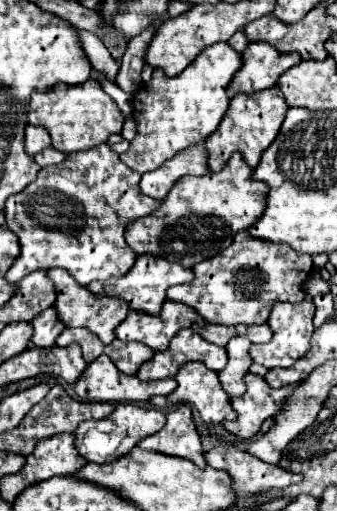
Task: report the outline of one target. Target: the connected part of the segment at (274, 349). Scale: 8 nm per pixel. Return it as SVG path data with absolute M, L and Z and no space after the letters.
M302 300L302 302L294 302L294 304L292 302L276 302L272 306L270 318L268 318L268 326L272 328L274 336L268 344L252 344L250 346L252 360L256 364L266 366L266 368L278 368L278 366L288 368L288 366L292 366L310 348L310 336L314 332L312 316L314 316L314 302L312 300Z

